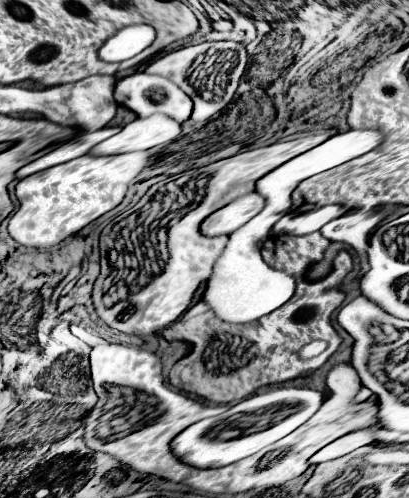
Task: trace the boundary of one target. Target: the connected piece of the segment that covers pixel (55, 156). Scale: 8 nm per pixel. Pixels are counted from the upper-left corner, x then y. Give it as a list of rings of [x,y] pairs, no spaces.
[[[101,128],[101,130],[95,130],[95,132],[83,132],[63,144],[59,144],[55,150],[39,156],[37,160],[25,164],[23,168],[19,168],[17,172],[17,180],[21,178],[27,178],[39,170],[45,170],[49,166],[57,166],[57,164],[63,164],[63,162],[69,162],[73,158],[79,158],[81,154],[87,154],[95,144],[103,142],[105,138],[117,134],[121,128]]]

